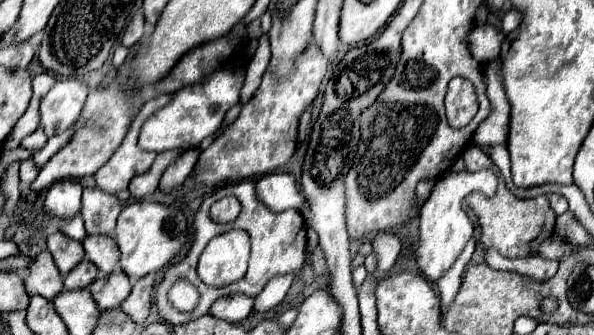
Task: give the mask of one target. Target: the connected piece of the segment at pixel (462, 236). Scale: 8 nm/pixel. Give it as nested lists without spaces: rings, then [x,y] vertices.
[[[492,169],[468,173],[446,173],[438,183],[434,185],[428,201],[422,205],[420,211],[420,241],[416,249],[416,263],[426,279],[436,281],[440,279],[456,261],[456,257],[462,253],[464,245],[472,237],[472,221],[462,211],[462,201],[468,193],[480,191],[484,195],[494,195],[498,189],[498,177]]]

